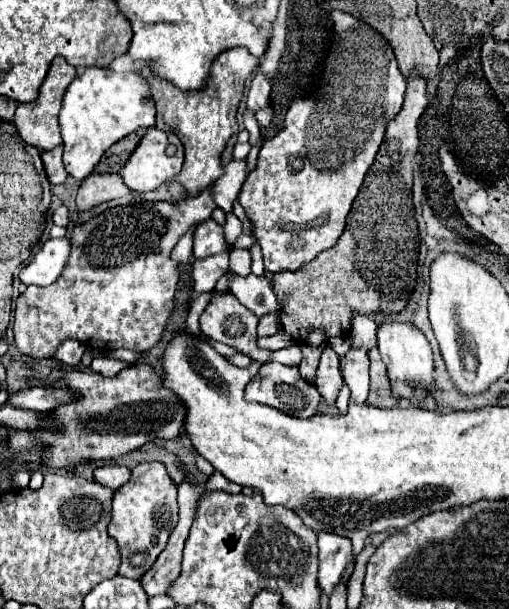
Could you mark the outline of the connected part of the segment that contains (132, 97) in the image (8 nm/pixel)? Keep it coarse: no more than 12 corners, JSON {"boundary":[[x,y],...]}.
{"boundary":[[85,67],[59,111],[63,163],[83,181],[155,125],[139,73]]}

